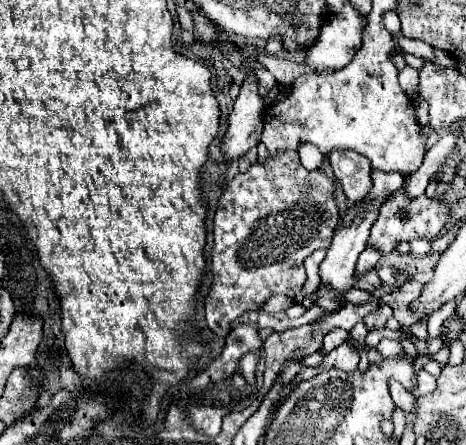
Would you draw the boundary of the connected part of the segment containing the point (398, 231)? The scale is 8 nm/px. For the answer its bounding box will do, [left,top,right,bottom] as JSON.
[370,188,450,254]

